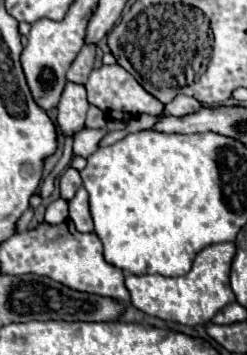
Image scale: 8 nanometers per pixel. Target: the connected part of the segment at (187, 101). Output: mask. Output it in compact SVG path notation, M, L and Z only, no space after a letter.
M180 94L176 96L170 104L166 104L164 108L164 114L172 114L172 116L186 116L186 114L194 114L202 108L202 104L192 98L192 96L186 96L186 94Z

